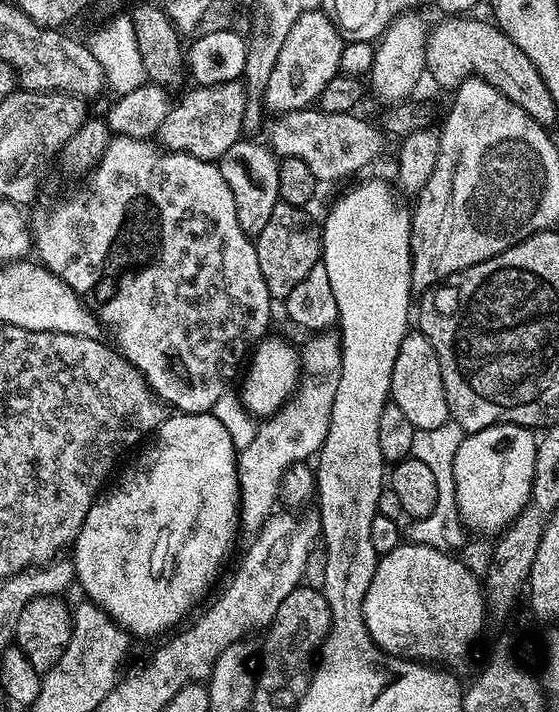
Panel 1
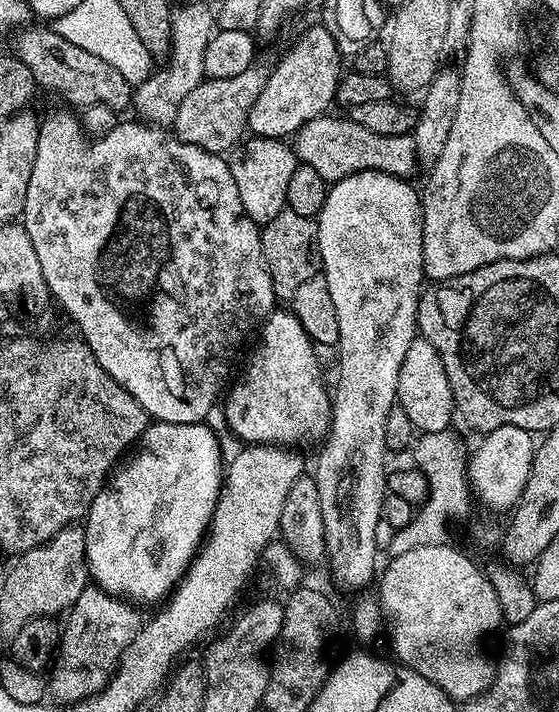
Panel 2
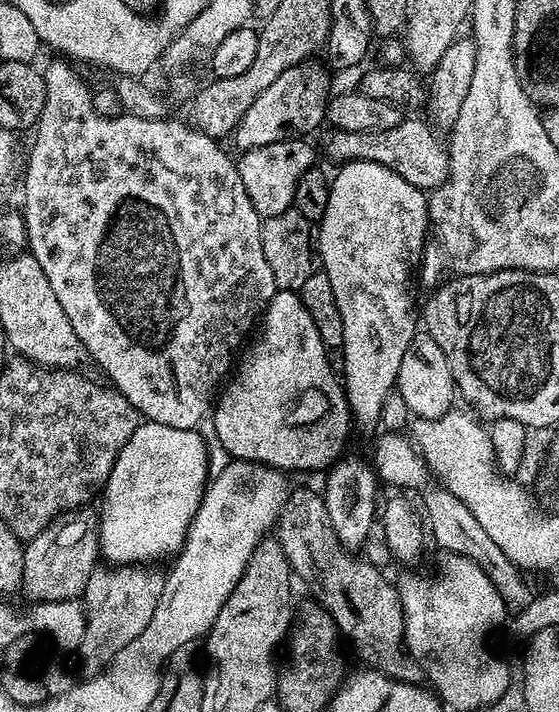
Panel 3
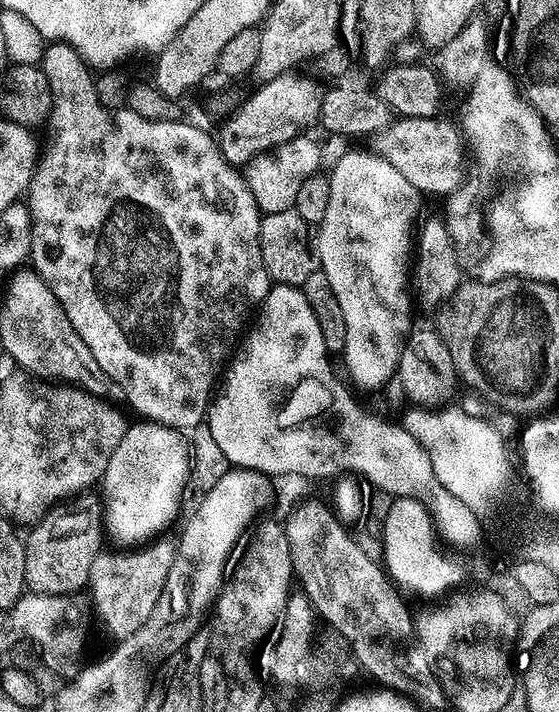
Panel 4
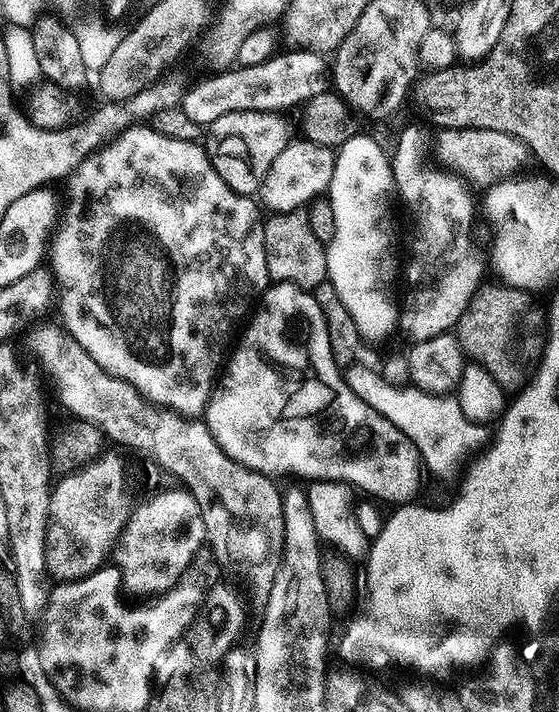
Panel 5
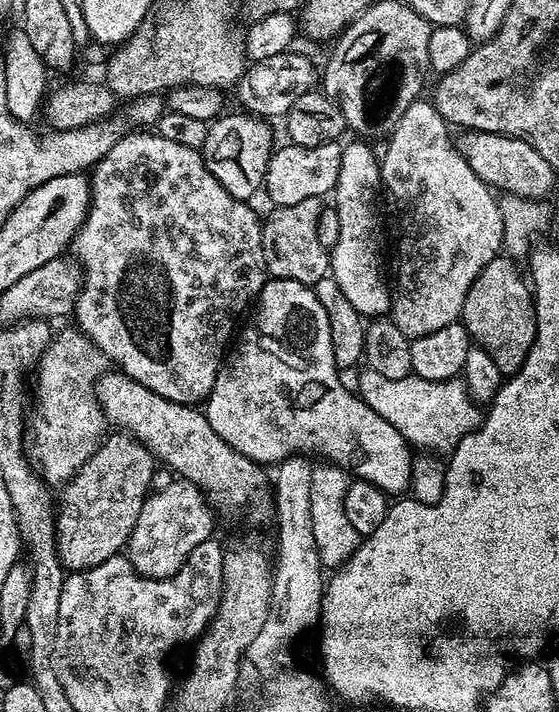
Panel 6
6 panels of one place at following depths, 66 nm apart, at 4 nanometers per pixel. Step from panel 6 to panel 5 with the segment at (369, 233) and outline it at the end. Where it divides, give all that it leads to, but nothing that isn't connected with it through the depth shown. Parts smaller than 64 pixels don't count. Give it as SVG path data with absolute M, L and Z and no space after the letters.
M357 134L344 144L341 144L338 151L335 153L336 165L334 166L334 174L330 178L330 186L326 193L326 197L333 207L334 212L334 236L330 238L326 244L326 266L328 267L327 283L334 286L334 290L338 290L338 298L342 298L342 306L346 306L346 310L350 310L350 318L354 318L354 326L358 326L358 334L361 341L376 344L379 340L384 340L393 331L397 331L400 323L400 310L398 307L398 300L392 297L392 279L398 276L398 268L396 272L396 252L392 249L392 243L396 240L396 224L392 221L392 196L394 200L394 189L396 186L396 179L392 176L392 162L389 153L384 153L384 148L372 136L363 136Z

